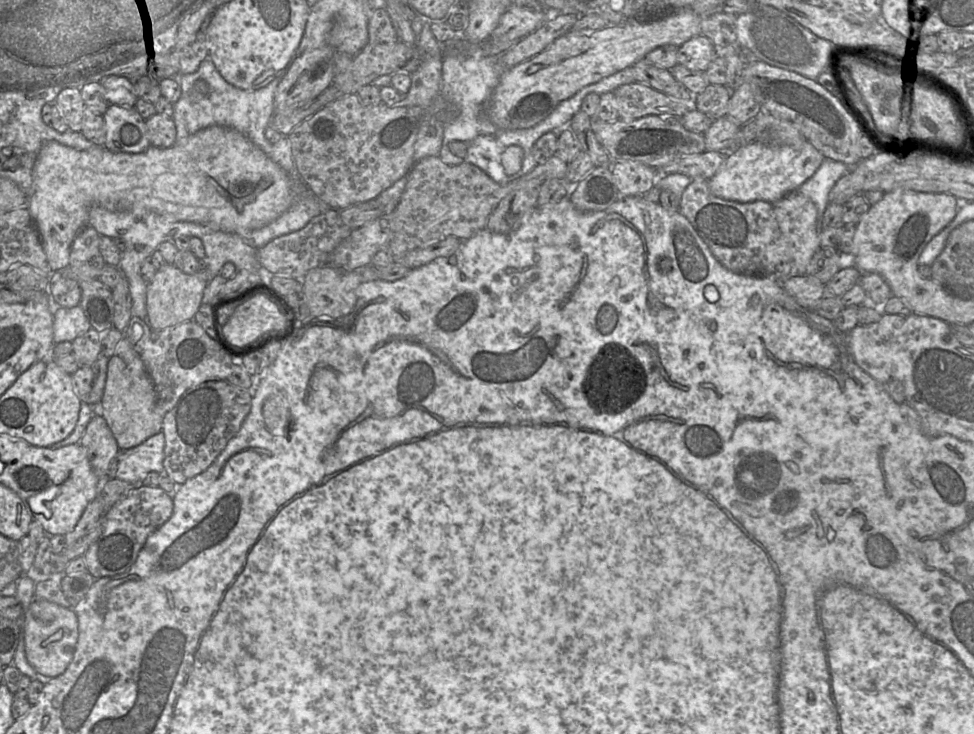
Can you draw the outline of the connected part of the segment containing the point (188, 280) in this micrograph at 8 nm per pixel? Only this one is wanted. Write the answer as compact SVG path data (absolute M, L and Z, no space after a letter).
M164 263L156 272L154 278L147 283L147 323L153 330L165 329L186 321L192 321L202 305L205 288L208 284L206 268L202 263L202 269L195 274L186 274L175 265Z

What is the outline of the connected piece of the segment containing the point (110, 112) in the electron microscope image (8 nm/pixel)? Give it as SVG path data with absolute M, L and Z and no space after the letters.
M109 105L102 115L106 127L103 147L120 153L141 153L151 146L145 120L134 108Z

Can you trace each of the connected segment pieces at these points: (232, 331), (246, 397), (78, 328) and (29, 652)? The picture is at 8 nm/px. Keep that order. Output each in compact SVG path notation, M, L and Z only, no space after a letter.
M256 295L243 303L223 328L227 340L239 348L256 345L273 334L286 333L290 316L266 295Z
M212 380L187 390L162 420L165 437L164 472L176 484L207 470L237 434L251 410L251 391L226 380Z
M79 306L53 309L54 342L72 342L91 329L91 325Z
M34 599L24 611L22 640L25 655L29 664L41 675L55 678L64 673L73 659L78 636L78 619L72 608L64 608L47 600Z

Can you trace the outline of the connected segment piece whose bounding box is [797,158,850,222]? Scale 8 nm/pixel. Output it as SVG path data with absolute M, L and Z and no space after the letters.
M825 158L817 171L798 188L799 193L809 197L815 204L819 222L822 222L829 203L831 189L849 169L850 167L842 162Z

